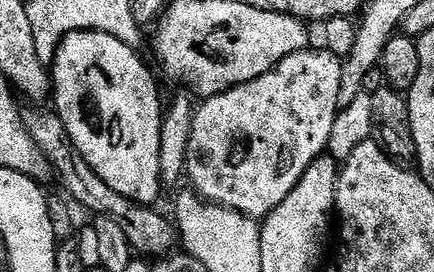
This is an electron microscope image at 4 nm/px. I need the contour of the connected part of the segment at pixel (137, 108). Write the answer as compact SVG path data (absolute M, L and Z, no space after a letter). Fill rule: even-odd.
M74 31L60 41L49 70L53 110L65 125L77 153L85 157L93 173L97 173L97 177L101 177L109 189L117 189L121 197L151 205L156 202L154 199L158 197L161 188L159 150L165 103L159 100L159 87L139 54L136 48L125 45L125 41L117 41L117 37L109 33Z

